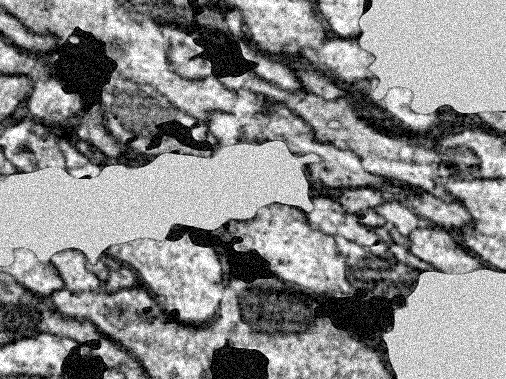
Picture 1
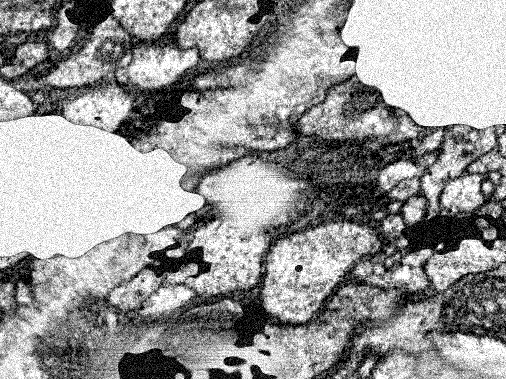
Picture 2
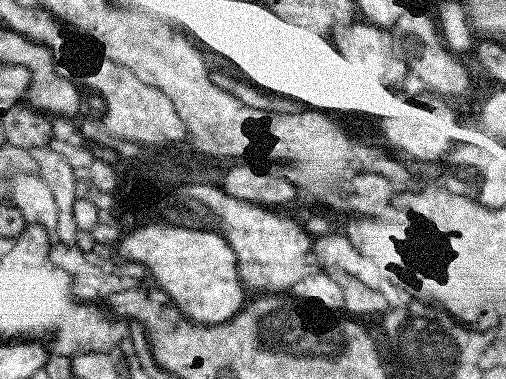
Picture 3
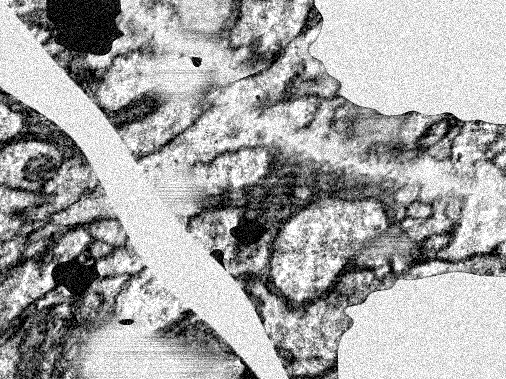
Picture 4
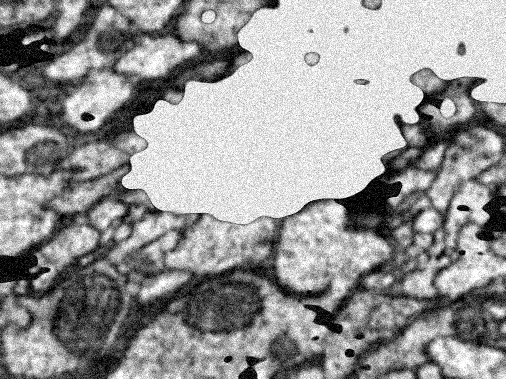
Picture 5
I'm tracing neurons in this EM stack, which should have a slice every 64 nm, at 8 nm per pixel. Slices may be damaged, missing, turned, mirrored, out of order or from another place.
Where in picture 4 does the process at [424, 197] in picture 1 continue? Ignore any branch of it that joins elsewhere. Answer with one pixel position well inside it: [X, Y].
[4, 255]

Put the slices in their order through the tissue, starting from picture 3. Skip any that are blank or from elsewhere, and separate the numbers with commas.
3, 2, 5, 1, 4

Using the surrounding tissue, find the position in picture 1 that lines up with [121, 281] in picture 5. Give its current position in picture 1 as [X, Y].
[386, 285]

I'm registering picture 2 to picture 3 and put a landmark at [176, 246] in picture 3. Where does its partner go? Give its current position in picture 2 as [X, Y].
[319, 246]

